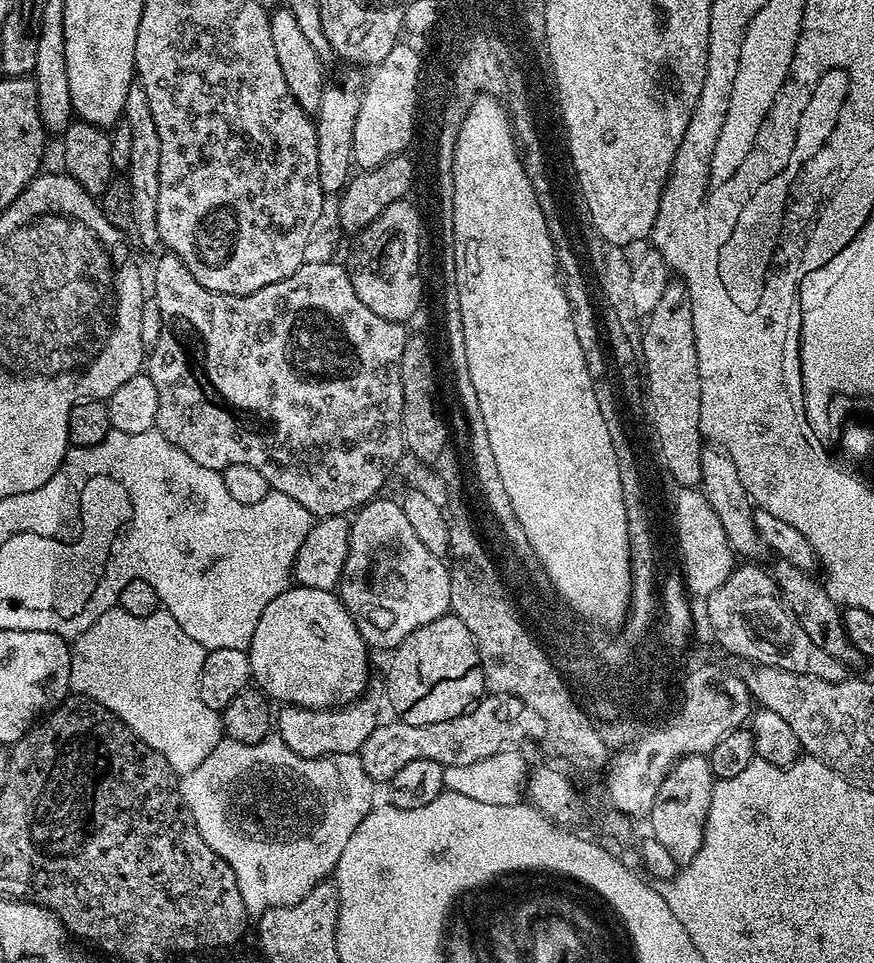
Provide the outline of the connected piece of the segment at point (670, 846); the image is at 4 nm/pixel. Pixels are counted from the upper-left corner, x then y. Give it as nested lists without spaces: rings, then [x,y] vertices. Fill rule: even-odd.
[[[707,755],[684,756],[673,766],[670,774],[666,774],[654,798],[650,813],[651,839],[662,842],[662,846],[666,846],[670,858],[674,858],[677,865],[683,866],[691,862],[702,846],[704,827],[709,818],[713,783],[712,767]]]

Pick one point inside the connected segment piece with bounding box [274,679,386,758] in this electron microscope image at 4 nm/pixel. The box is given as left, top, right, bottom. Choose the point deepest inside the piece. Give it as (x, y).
(311, 732)

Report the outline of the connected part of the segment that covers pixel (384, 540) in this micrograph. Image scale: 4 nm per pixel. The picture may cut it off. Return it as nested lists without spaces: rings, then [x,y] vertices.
[[[380,499],[369,500],[351,517],[350,550],[340,575],[338,595],[369,649],[391,650],[414,634],[418,626],[449,615],[450,574],[449,565],[430,554],[414,534],[403,503]]]

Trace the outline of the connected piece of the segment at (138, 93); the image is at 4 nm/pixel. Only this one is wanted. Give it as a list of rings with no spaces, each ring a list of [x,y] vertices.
[[[134,82],[126,94],[123,123],[130,126],[130,162],[126,169],[126,179],[134,194],[134,236],[137,236],[146,247],[157,247],[160,235],[156,219],[158,218],[158,162],[162,162],[162,142],[158,139],[158,126],[154,126],[154,114],[150,114],[150,98],[146,98],[146,90],[142,90],[139,82]]]

